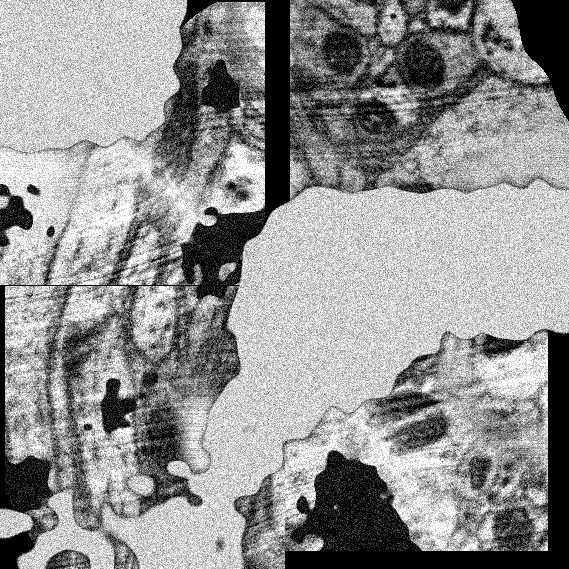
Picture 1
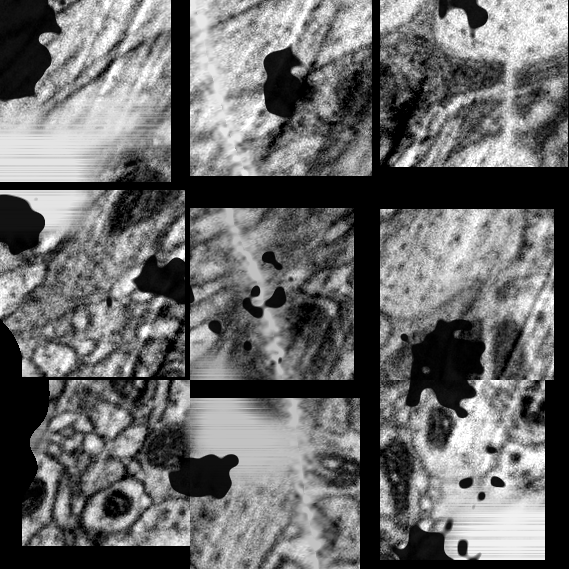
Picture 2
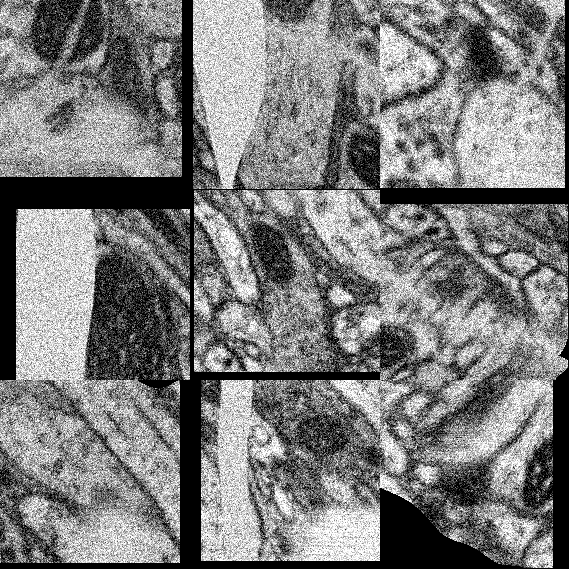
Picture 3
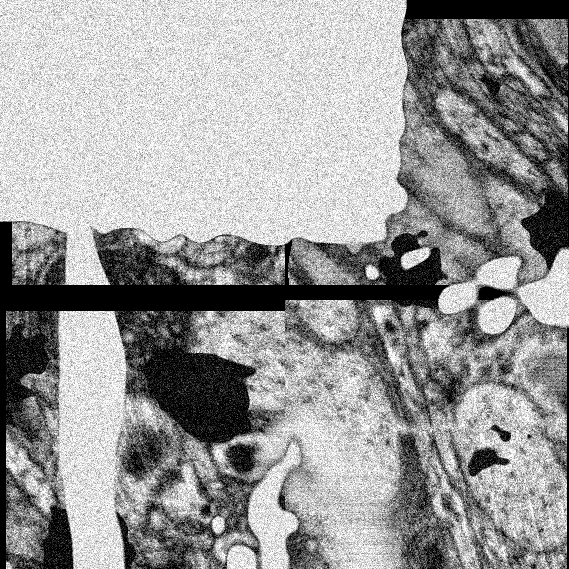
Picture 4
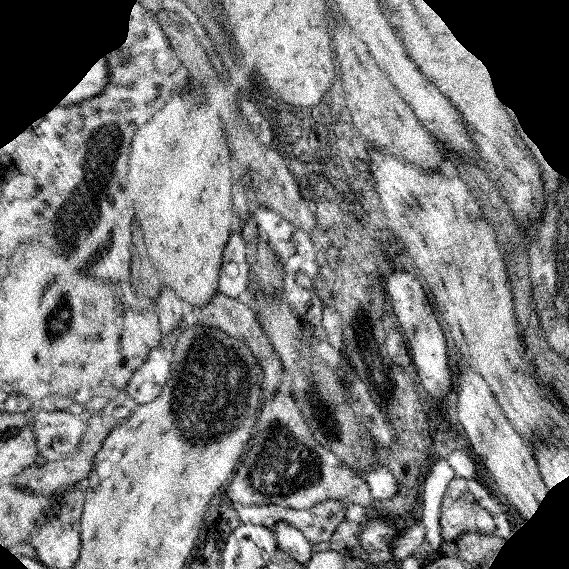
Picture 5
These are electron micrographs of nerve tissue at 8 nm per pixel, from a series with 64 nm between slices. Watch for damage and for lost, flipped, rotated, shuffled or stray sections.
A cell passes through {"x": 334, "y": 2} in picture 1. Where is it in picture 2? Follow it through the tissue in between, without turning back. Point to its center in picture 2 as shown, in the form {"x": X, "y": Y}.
{"x": 108, "y": 420}

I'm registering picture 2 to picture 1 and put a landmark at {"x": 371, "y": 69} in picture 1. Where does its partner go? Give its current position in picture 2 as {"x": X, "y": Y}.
{"x": 153, "y": 400}

